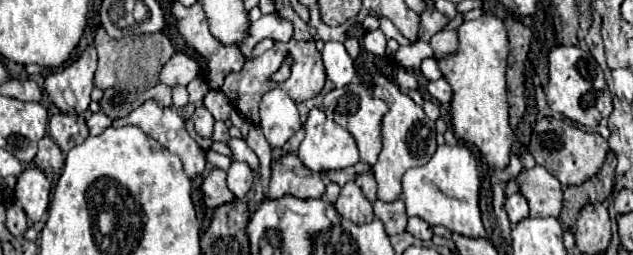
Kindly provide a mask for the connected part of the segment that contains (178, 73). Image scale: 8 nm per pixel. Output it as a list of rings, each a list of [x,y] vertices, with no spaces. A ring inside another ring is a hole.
[[[181,52],[173,54],[171,60],[161,70],[161,82],[171,86],[171,88],[177,86],[177,84],[187,86],[197,76],[199,76],[199,64],[193,58],[189,58],[187,54],[181,54]]]

